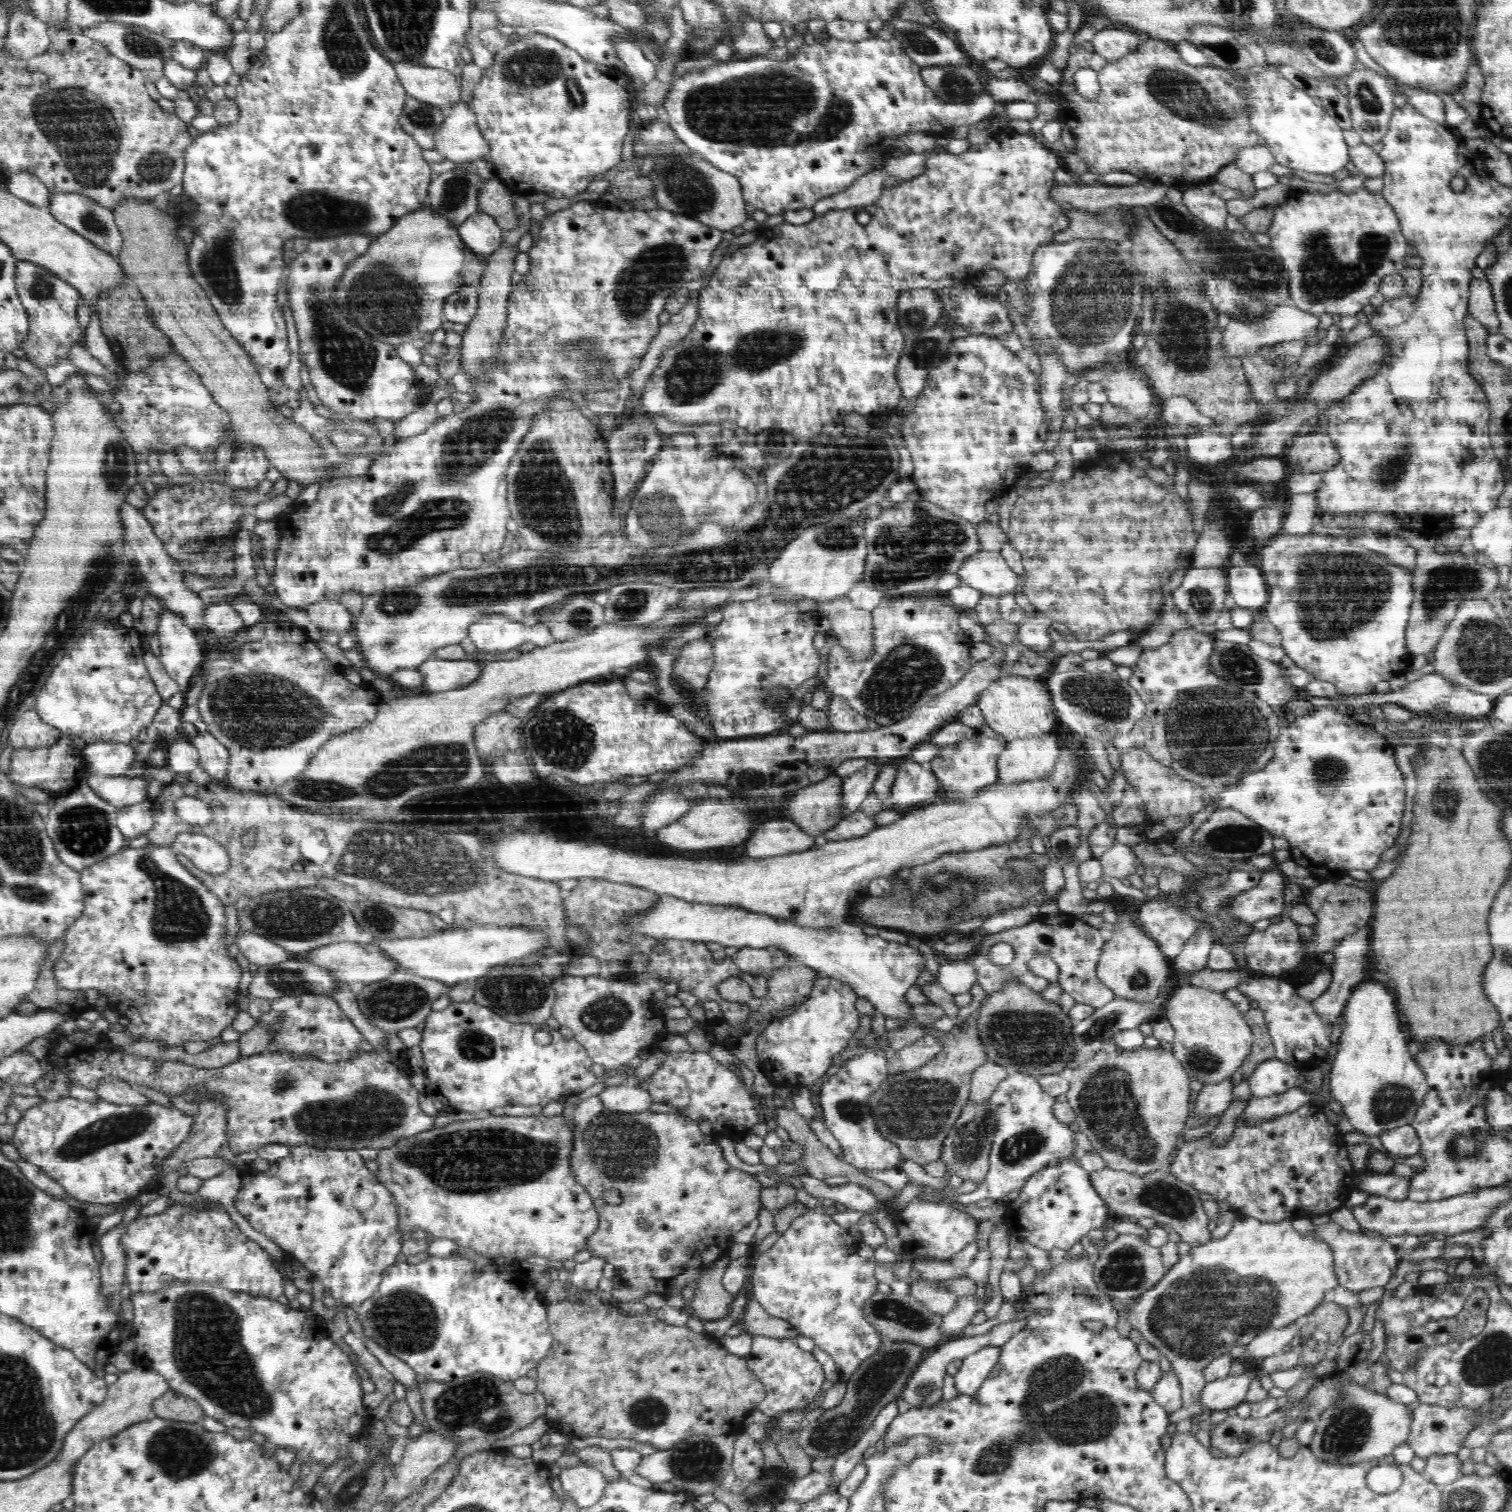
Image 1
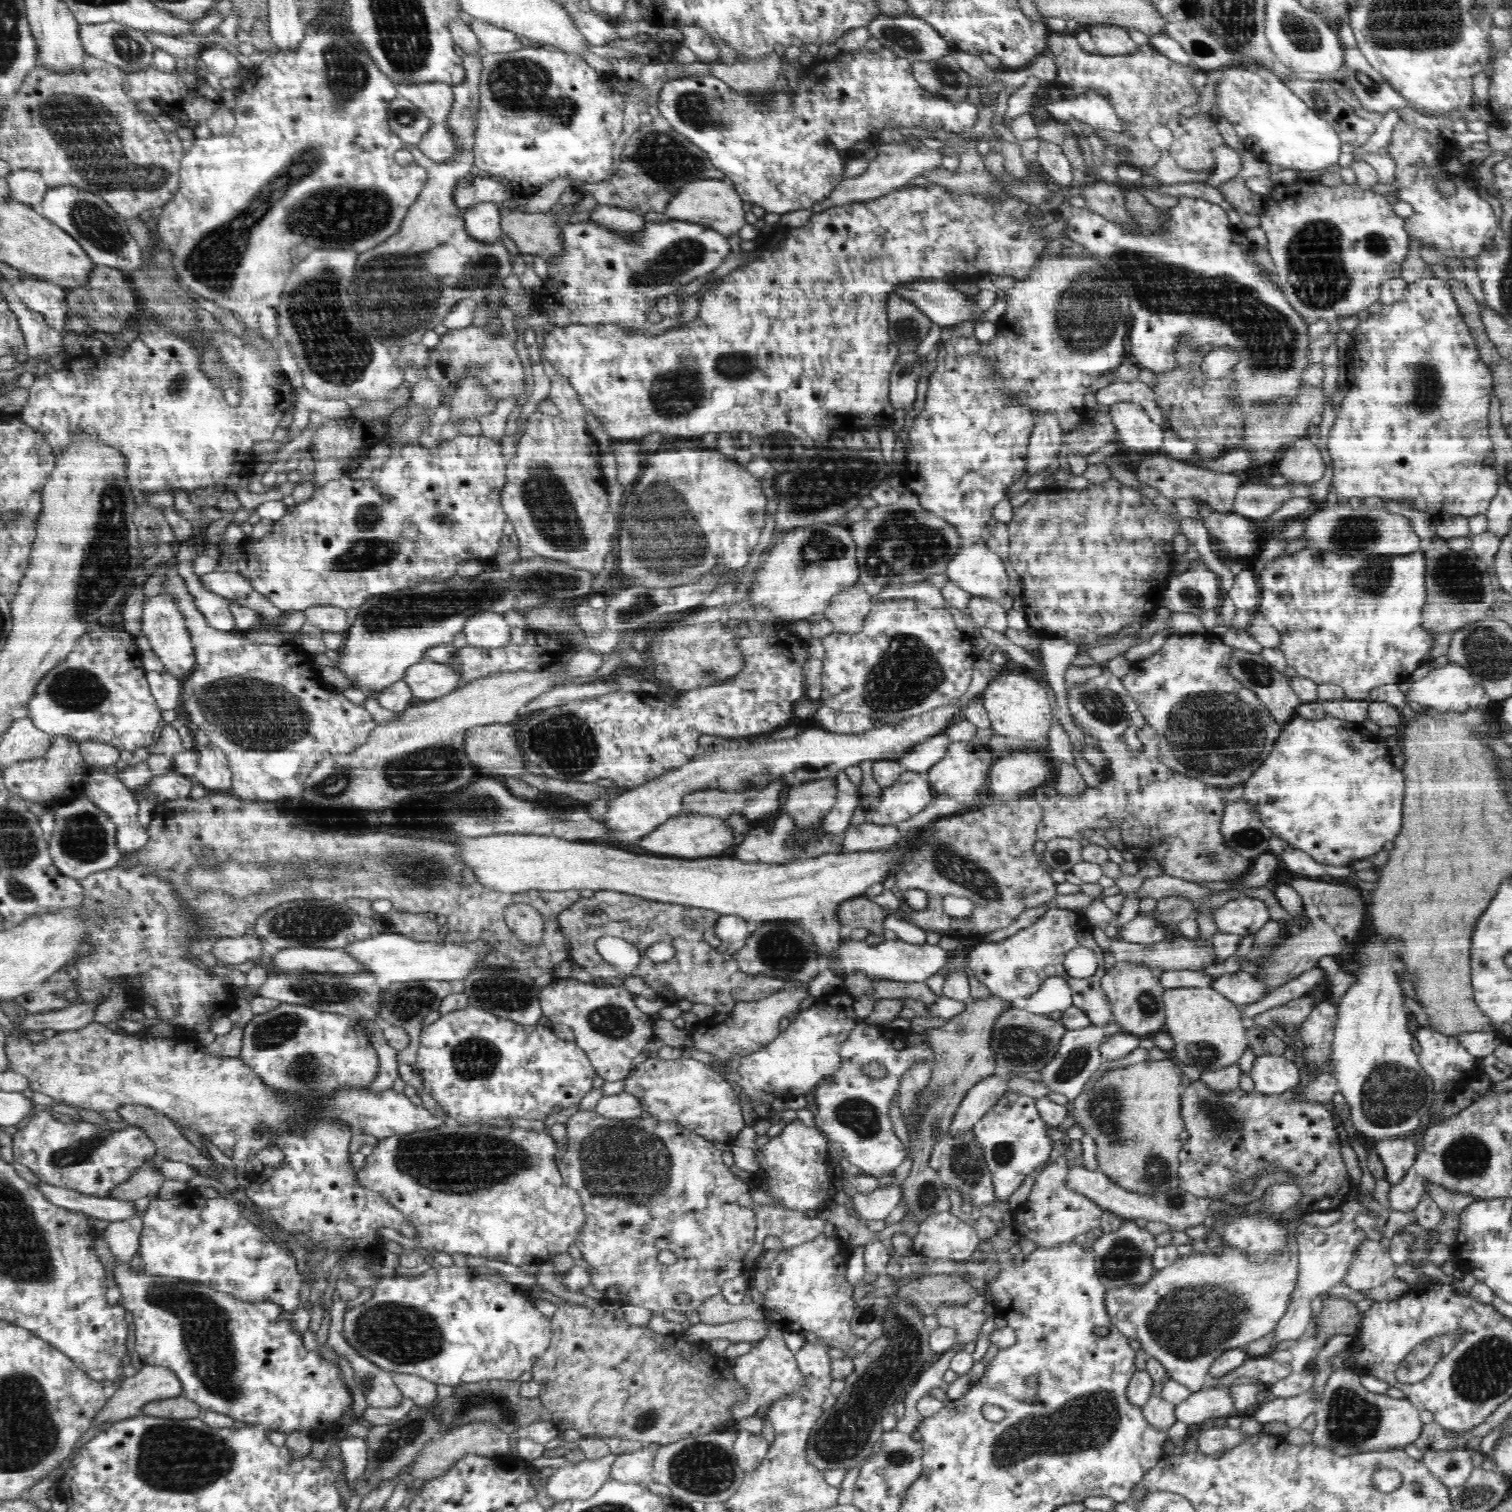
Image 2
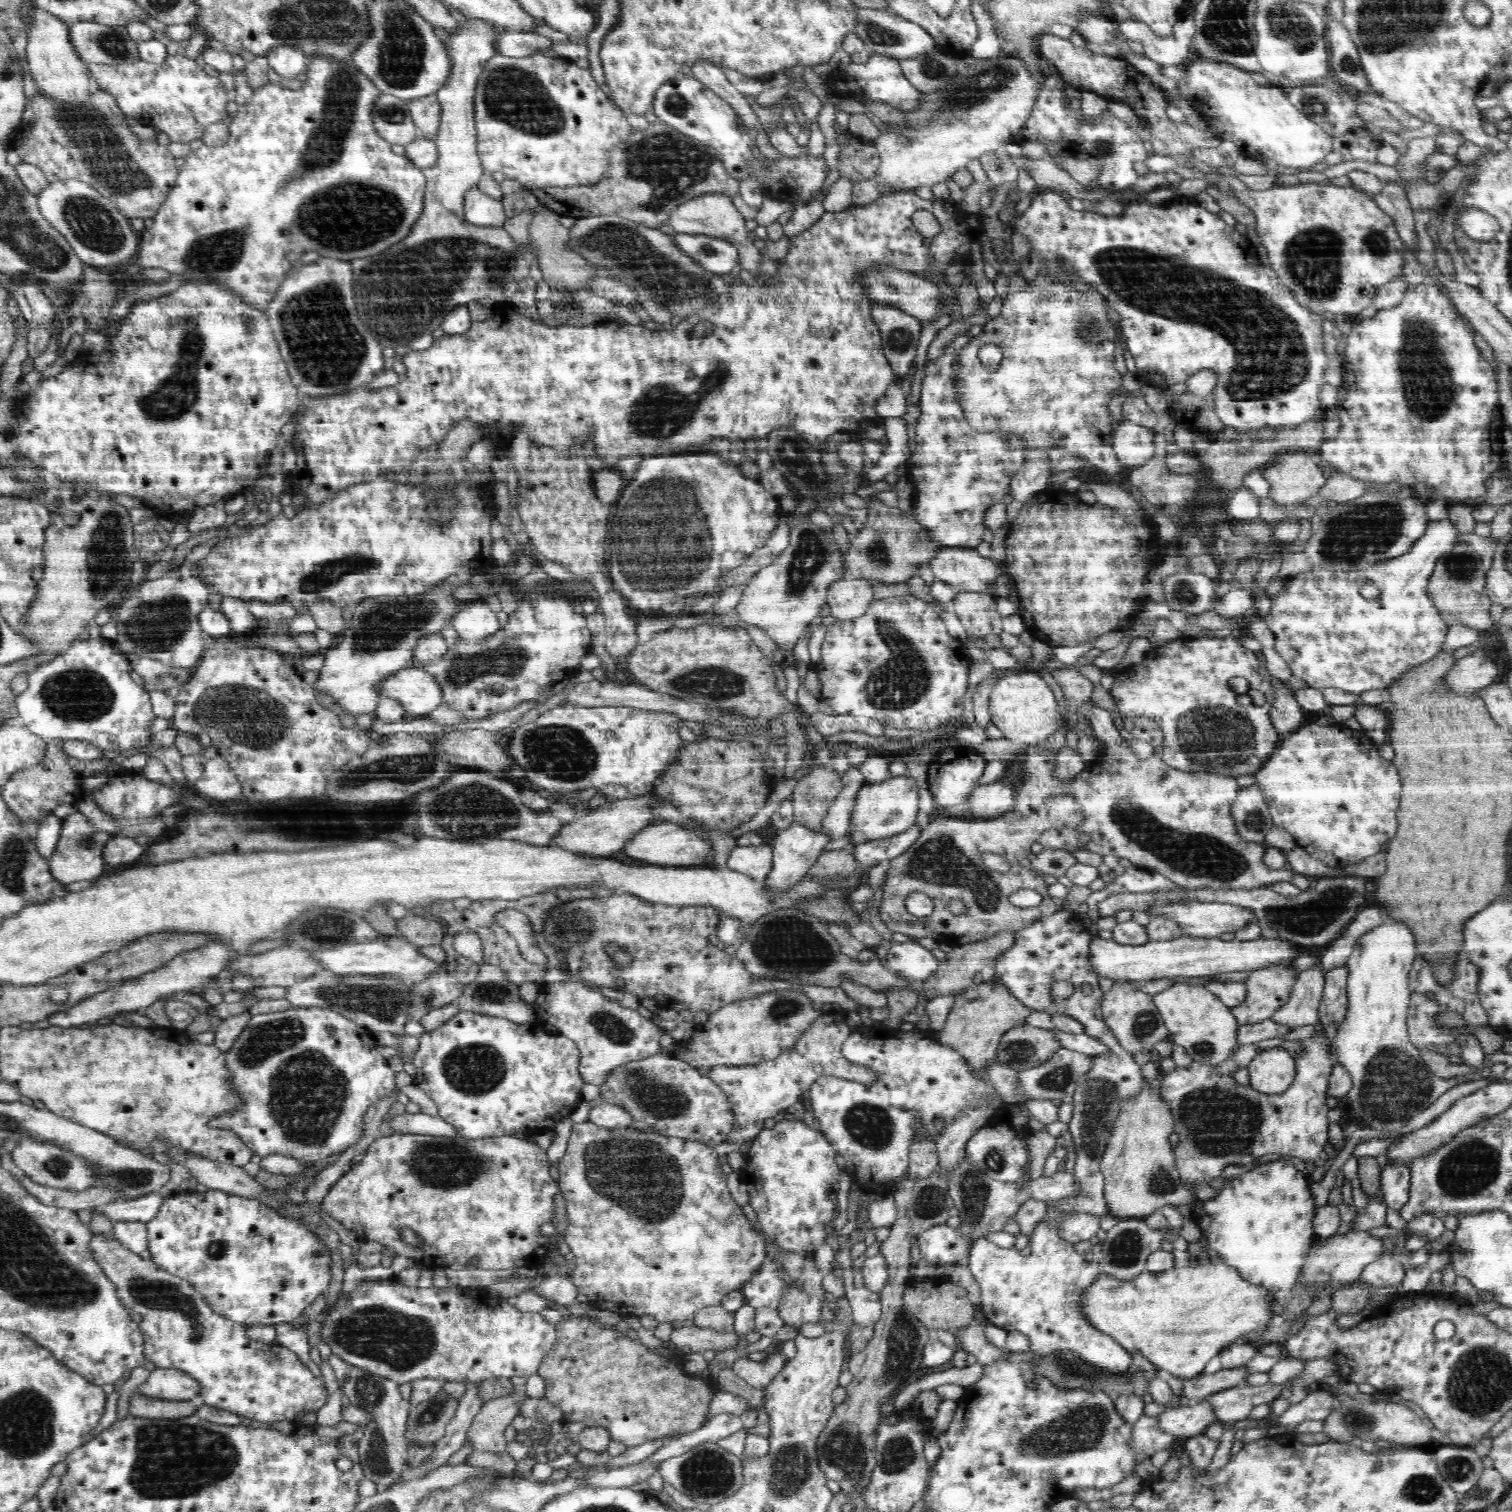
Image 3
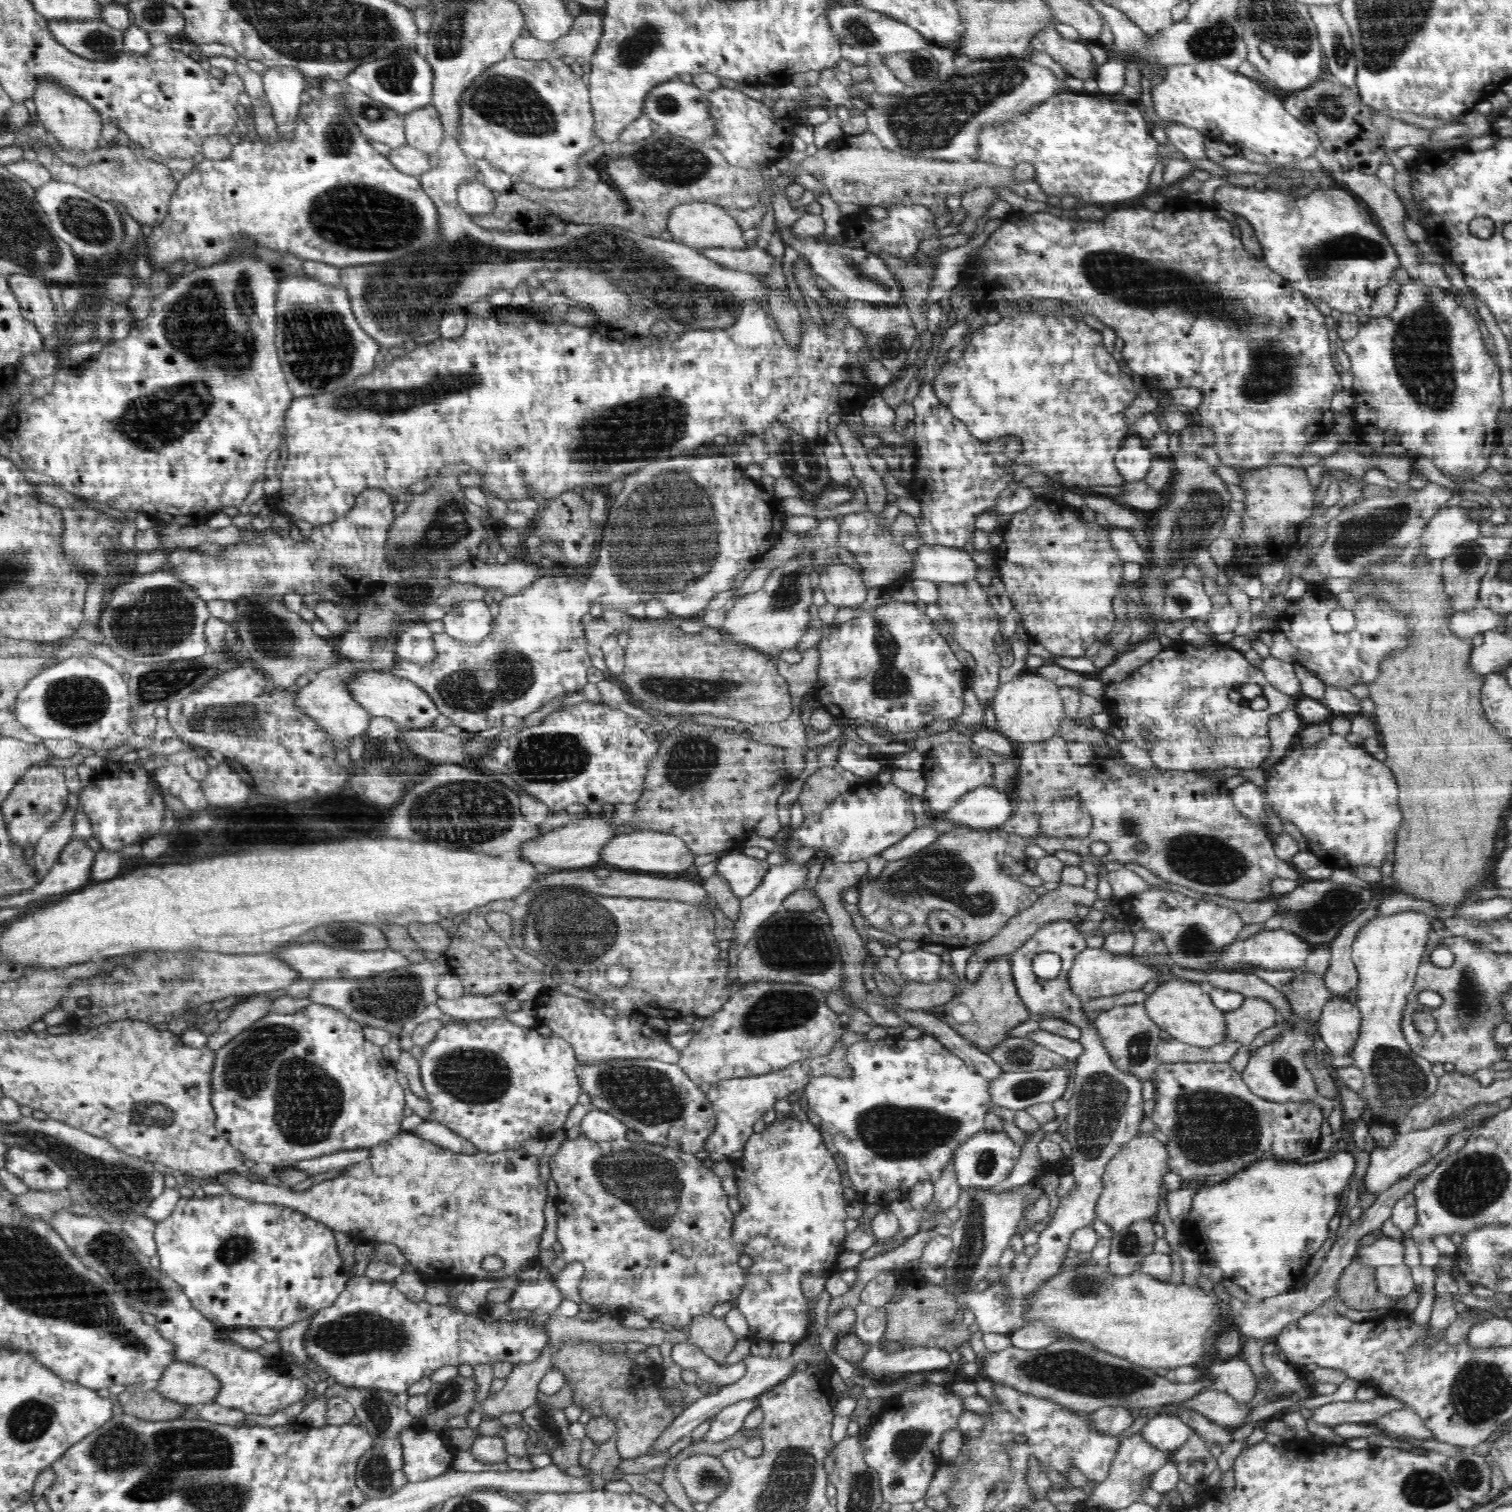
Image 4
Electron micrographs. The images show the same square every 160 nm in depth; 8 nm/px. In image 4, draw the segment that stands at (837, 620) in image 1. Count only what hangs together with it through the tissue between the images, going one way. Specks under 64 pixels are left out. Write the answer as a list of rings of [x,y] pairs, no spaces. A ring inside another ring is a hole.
[[[840,560],[838,564],[820,567],[816,584],[825,594],[827,602],[840,607],[858,608],[864,600],[868,588],[864,585],[859,572]]]

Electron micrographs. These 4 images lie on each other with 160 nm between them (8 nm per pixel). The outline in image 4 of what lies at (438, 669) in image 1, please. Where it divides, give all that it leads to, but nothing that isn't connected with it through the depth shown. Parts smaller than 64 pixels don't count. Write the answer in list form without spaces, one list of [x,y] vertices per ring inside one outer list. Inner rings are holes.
[[[368,671],[354,675],[347,682],[348,692],[358,706],[369,716],[385,716],[395,722],[398,729],[427,729],[433,727],[439,712],[434,701],[405,678],[396,678],[389,671]]]

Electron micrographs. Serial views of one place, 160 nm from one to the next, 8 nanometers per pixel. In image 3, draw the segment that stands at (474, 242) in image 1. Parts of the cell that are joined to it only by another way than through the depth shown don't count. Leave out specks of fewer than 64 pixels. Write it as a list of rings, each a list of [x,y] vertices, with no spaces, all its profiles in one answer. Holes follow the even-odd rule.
[[[476,185],[465,194],[463,214],[470,224],[483,228],[503,228],[507,219],[501,199],[488,196]]]

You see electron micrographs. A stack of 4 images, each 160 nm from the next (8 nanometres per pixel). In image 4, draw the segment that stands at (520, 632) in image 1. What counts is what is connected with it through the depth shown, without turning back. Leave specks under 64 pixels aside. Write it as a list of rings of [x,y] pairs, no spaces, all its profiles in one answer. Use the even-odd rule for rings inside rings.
[[[484,600],[453,604],[441,618],[445,634],[461,642],[479,643],[491,634],[493,617]]]

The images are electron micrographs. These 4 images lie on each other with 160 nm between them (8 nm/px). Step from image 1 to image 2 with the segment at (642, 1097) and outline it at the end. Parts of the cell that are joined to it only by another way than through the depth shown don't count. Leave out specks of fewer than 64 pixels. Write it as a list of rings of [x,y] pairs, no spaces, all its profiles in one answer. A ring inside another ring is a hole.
[[[621,1092],[601,1097],[595,1111],[604,1118],[618,1119],[622,1123],[627,1123],[632,1118],[640,1117],[643,1108],[638,1099],[627,1092]]]

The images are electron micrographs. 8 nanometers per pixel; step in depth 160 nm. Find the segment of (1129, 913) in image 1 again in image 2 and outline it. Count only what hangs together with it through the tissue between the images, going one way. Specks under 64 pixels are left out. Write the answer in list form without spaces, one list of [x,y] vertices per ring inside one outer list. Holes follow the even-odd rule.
[[[1115,962],[1102,976],[1102,989],[1112,1004],[1113,1018],[1123,1033],[1140,1039],[1151,1038],[1165,1030],[1164,986],[1160,985],[1159,973],[1137,962]]]

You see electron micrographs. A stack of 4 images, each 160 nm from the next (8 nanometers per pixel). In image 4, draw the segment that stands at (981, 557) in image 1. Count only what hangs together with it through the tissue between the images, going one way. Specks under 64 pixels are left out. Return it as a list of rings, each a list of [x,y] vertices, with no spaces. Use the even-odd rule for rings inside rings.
[[[923,545],[914,552],[910,575],[932,583],[962,584],[974,581],[980,567],[961,548]]]

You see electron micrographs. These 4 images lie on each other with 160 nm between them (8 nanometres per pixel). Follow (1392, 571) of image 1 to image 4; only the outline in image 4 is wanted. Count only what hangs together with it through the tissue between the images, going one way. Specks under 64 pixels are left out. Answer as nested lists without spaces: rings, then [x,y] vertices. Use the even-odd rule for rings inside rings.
[[[1464,505],[1443,507],[1422,530],[1418,548],[1424,558],[1446,558],[1452,550],[1482,537],[1480,522],[1466,516]],[[1310,584],[1302,597],[1290,600],[1287,609],[1276,617],[1279,630],[1286,634],[1288,641],[1298,650],[1293,664],[1303,666],[1325,685],[1341,689],[1371,683],[1377,679],[1379,662],[1388,656],[1388,652],[1404,648],[1408,634],[1406,620],[1397,610],[1382,604],[1378,606],[1378,602],[1368,596],[1359,599],[1358,614],[1354,614],[1354,630],[1348,634],[1338,634],[1332,630],[1328,616],[1340,606],[1336,604],[1336,598],[1324,588],[1325,584]]]

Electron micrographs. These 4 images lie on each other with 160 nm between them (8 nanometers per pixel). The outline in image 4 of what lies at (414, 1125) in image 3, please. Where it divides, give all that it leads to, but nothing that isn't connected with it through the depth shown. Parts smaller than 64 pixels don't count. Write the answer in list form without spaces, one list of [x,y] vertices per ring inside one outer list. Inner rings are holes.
[[[425,1120],[412,1134],[458,1154],[478,1154],[479,1152],[469,1140],[458,1136],[438,1121]]]

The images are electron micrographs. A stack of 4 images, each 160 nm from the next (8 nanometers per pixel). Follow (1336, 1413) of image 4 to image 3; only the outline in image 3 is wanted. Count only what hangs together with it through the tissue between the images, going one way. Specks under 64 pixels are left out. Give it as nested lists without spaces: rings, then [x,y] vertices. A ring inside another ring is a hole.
[[[1313,1391],[1299,1403],[1291,1404],[1278,1416],[1277,1424],[1292,1434],[1296,1426],[1304,1420],[1326,1420],[1332,1414],[1333,1402],[1334,1396],[1327,1391]]]

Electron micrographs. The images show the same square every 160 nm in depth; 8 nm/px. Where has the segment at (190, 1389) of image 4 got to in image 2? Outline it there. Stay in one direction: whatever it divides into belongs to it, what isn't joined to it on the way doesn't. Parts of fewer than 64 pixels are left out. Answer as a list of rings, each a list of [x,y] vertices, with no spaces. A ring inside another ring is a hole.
[[[145,1365],[134,1376],[123,1377],[122,1384],[119,1389],[113,1390],[107,1399],[107,1402],[94,1416],[93,1425],[104,1425],[110,1422],[124,1420],[141,1414],[141,1408],[152,1401],[176,1398],[182,1395],[182,1383],[178,1380],[178,1376],[169,1368],[154,1365]]]

